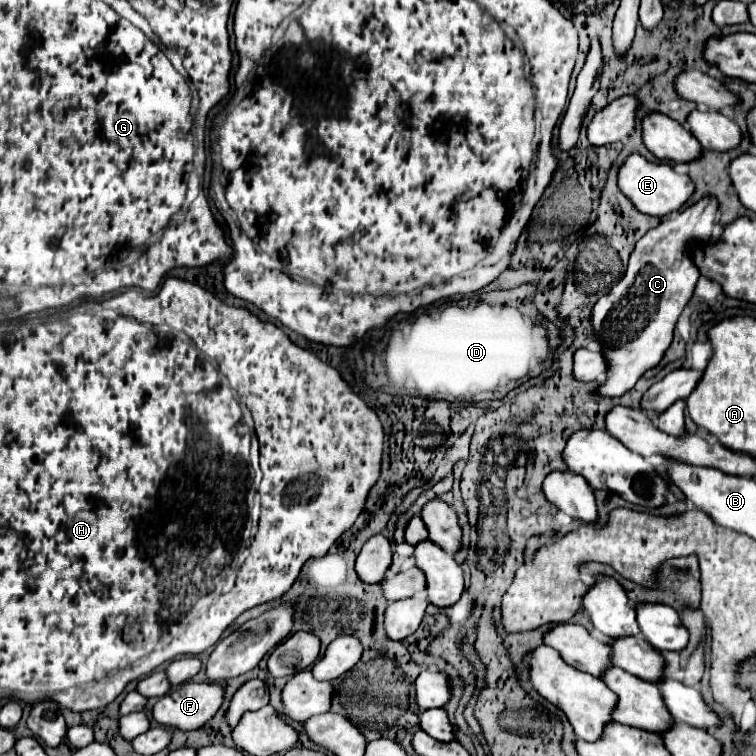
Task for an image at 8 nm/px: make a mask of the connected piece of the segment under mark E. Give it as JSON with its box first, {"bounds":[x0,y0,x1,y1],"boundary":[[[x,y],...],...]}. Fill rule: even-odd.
{"bounds":[617,153,695,215],"boundary":[[[631,153],[625,163],[619,167],[617,173],[617,185],[619,191],[641,211],[647,215],[667,215],[671,211],[677,211],[695,191],[695,185],[691,183],[689,175],[679,175],[675,173],[669,165],[665,163],[651,163],[639,153]]]}

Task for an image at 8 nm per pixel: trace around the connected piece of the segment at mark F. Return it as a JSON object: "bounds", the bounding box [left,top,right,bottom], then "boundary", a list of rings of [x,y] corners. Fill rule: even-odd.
{"bounds":[153,681,223,731],"boundary":[[[187,681],[153,705],[153,721],[167,729],[195,731],[203,727],[221,707],[223,689],[217,683]]]}

